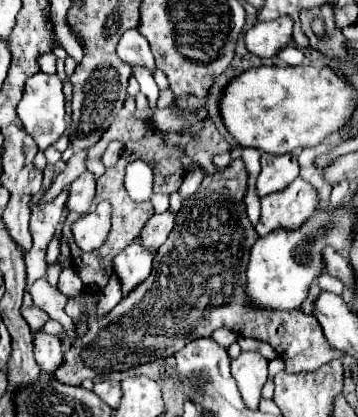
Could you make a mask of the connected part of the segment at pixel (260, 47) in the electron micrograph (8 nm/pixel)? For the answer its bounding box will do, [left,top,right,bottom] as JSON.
[245,17,293,59]

